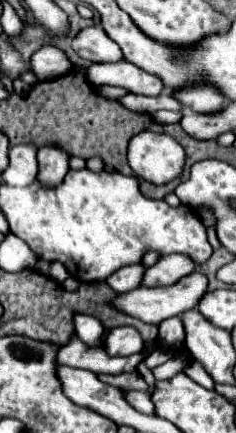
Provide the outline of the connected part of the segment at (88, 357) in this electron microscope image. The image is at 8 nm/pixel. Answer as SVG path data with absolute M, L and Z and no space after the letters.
M74 336L74 342L59 347L57 362L68 364L74 368L92 370L96 374L122 374L132 372L142 362L140 354L132 354L128 358L110 358L102 348L88 348Z

